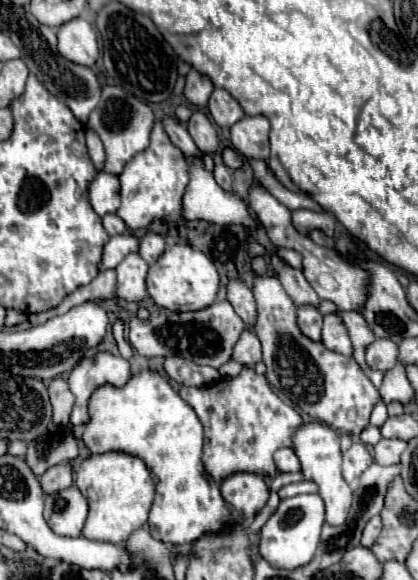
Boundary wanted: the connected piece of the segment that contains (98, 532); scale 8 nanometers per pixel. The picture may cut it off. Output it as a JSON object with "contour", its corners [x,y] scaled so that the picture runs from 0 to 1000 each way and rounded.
{"contour":[[[297,781],[215,784],[187,809],[177,836],[211,864],[211,891],[196,922],[263,936],[301,936],[306,926],[349,905],[368,860],[368,829],[340,791]]]}

